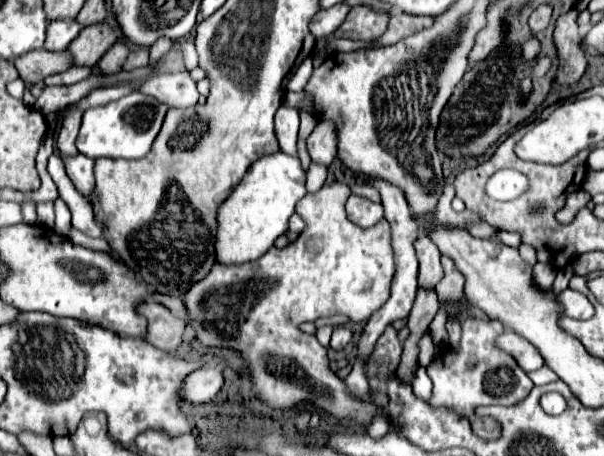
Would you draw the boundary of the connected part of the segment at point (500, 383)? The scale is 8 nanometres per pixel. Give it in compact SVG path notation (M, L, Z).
M467 317L461 323L463 335L459 347L445 349L439 359L427 367L427 375L433 381L433 393L427 401L431 407L445 407L457 415L473 417L477 407L483 405L515 405L533 389L531 379L517 365L513 355L495 345L497 337L505 333L505 327L493 319Z

